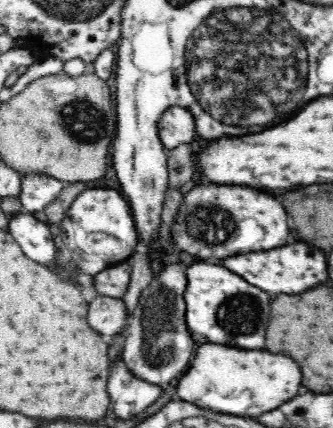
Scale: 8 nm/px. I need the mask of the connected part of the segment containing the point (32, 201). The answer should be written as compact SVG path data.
M27 173L21 176L21 181L22 189L19 199L23 209L31 214L45 209L49 203L57 200L65 188L64 181L38 173Z

